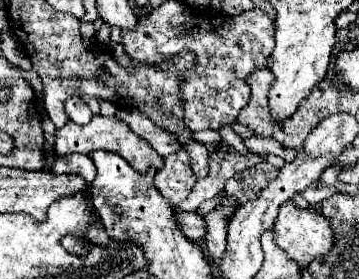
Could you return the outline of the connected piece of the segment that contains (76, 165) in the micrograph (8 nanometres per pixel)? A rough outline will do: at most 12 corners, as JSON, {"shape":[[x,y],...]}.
{"shape":[[89,155],[57,157],[51,171],[81,175],[87,185],[95,177]]}

